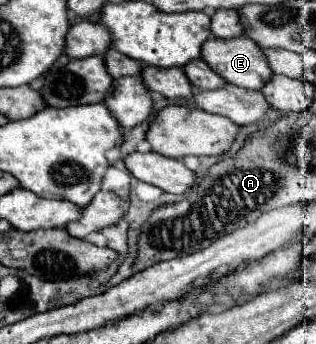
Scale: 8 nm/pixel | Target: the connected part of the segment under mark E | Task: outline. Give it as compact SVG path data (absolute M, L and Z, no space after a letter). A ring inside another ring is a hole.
M246 36L232 40L210 38L202 46L202 58L228 84L248 90L260 90L272 76L266 60L262 60L262 48L258 48L258 44Z

